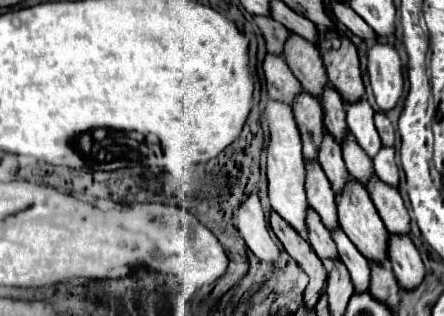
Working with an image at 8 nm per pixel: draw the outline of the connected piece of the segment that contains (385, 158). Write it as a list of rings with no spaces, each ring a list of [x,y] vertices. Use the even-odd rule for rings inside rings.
[[[382,147],[382,149],[374,155],[372,163],[374,163],[376,175],[378,175],[382,181],[386,181],[386,183],[392,185],[392,187],[398,187],[398,167],[396,167],[396,163],[394,163],[394,149],[392,149],[392,147]]]

